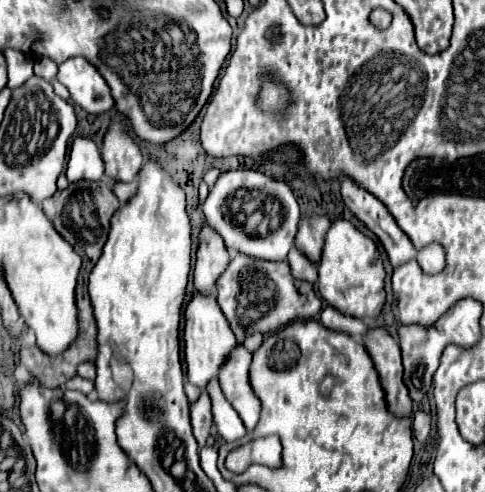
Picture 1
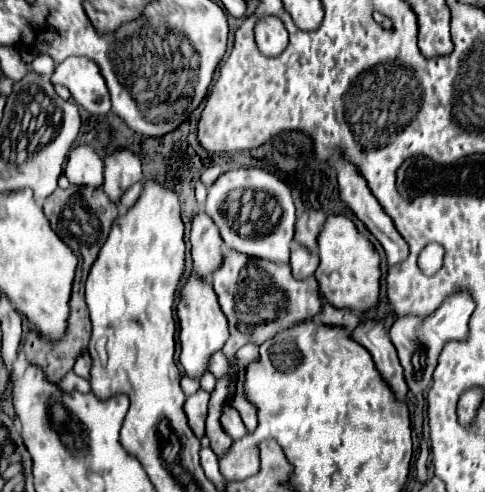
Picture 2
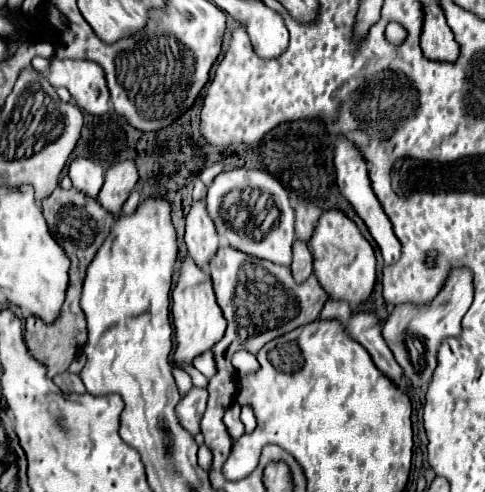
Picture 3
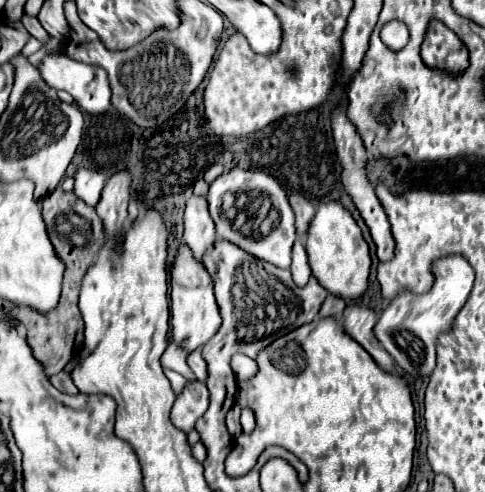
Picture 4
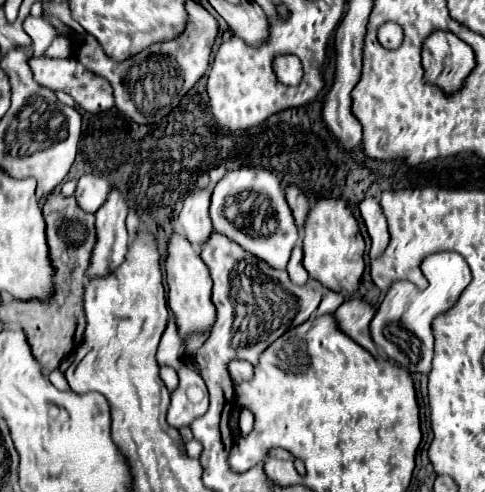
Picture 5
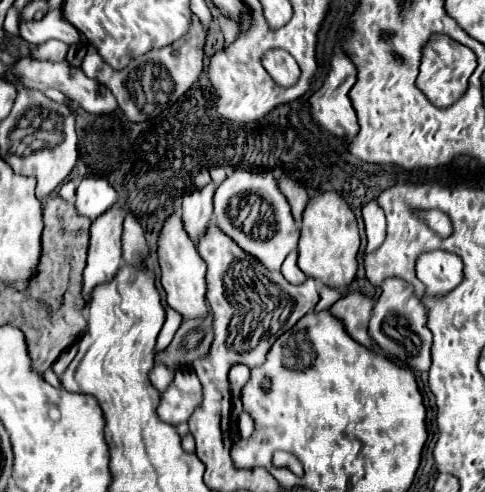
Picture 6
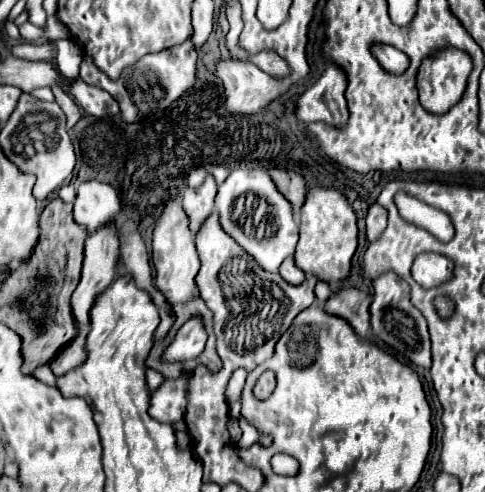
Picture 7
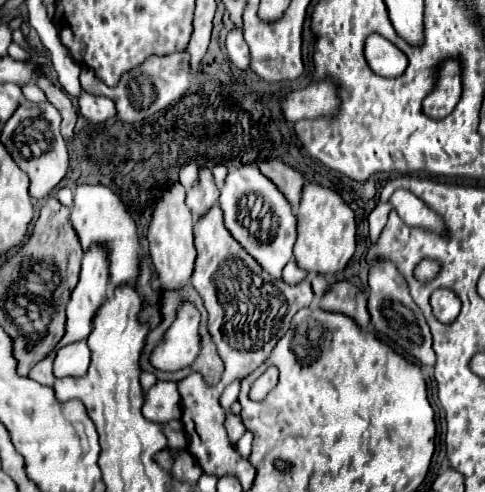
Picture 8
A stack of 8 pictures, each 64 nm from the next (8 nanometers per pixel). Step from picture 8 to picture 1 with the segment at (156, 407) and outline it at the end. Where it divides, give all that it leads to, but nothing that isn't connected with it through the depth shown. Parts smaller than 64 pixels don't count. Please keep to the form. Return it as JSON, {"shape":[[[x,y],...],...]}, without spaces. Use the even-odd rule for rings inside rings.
{"shape":[[[204,392],[190,408],[190,416],[192,416],[192,428],[194,428],[194,438],[198,440],[200,446],[206,444],[208,436],[212,434],[212,404],[208,394]]]}

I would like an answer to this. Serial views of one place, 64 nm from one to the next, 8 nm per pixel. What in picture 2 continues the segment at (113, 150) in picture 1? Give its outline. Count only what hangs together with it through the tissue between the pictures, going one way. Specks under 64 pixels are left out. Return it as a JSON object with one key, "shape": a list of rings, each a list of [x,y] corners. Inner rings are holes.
{"shape":[[[114,150],[104,158],[104,190],[110,200],[118,202],[126,188],[142,178],[142,162],[132,150]]]}

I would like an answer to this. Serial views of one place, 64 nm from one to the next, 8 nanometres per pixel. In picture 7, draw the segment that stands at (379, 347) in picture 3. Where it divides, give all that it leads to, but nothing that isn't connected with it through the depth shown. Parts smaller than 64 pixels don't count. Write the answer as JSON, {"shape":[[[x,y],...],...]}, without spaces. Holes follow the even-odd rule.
{"shape":[[[342,288],[340,292],[332,294],[324,310],[328,314],[342,316],[362,340],[368,340],[370,338],[370,310],[368,310],[370,304],[372,304],[372,294],[362,292],[358,288]]]}

